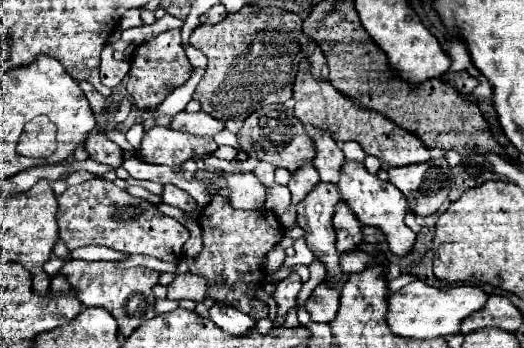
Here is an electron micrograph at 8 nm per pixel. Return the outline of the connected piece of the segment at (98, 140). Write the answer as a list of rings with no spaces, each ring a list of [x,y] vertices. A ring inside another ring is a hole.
[[[92,133],[86,141],[86,153],[92,161],[110,165],[114,171],[122,165],[122,149],[112,143],[106,133]]]

